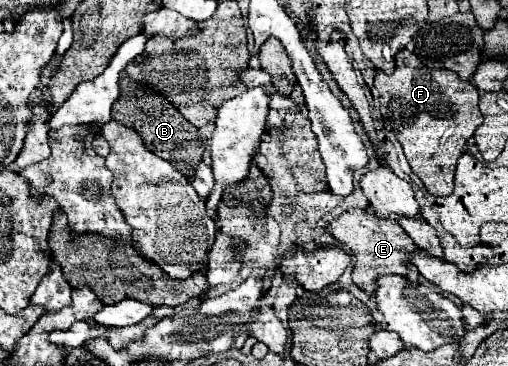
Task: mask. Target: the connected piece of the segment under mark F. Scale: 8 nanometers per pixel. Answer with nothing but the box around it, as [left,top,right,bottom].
[374,52,484,196]

